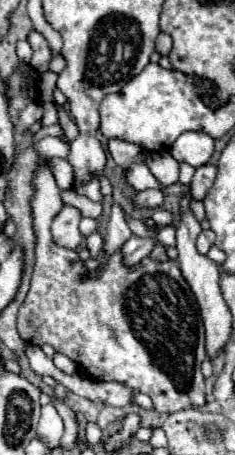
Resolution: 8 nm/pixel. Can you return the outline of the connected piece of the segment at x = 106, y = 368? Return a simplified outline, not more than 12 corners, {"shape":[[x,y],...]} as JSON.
{"shape":[[40,158],[36,264],[18,312],[98,382],[156,412],[206,404],[204,324],[176,260],[116,250],[90,278],[52,242]]}

